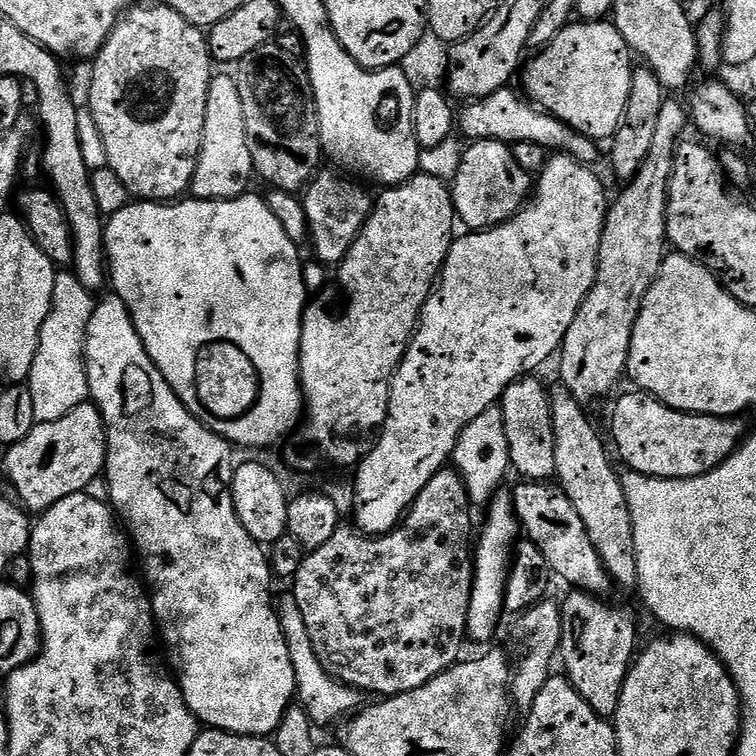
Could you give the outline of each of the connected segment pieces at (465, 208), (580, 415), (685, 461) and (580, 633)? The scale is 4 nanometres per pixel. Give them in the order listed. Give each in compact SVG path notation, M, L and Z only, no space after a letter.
M477 140L469 143L464 148L464 157L458 166L456 175L450 181L452 190L452 205L456 207L456 215L461 225L465 224L468 230L483 230L495 228L496 225L504 223L515 216L521 208L525 207L530 193L534 188L533 177L518 162L514 162L514 154L511 147L500 140Z
M559 390L560 392L553 391L550 399L552 401L552 421L554 422L554 442L556 443L556 475L555 479L558 481L561 488L564 489L564 493L570 498L570 502L574 502L574 510L578 510L578 515L581 516L582 522L586 522L586 530L588 531L588 537L594 546L596 552L604 562L604 569L608 572L608 575L612 577L613 581L617 585L620 584L632 584L637 583L636 575L638 574L638 562L636 561L636 551L634 550L634 530L632 529L632 519L630 518L630 510L628 509L628 503L626 502L626 494L624 488L620 485L620 476L618 472L612 469L612 460L608 457L608 452L604 449L604 440L596 433L596 428L592 425L592 420L588 417L589 409L585 405L577 402L576 399L571 396L566 390Z
M639 390L624 395L612 414L612 436L621 458L631 471L659 480L698 478L729 459L745 439L739 417L698 415L678 411Z
M572 590L569 593L569 596L562 600L564 637L560 640L559 655L562 657L562 664L564 660L565 670L563 669L563 671L566 673L566 679L578 690L578 694L582 694L582 698L588 703L590 710L594 710L599 716L605 718L615 717L624 680L628 677L628 669L632 667L634 657L638 652L636 624L626 609L611 608L604 601L607 599L601 598L599 595L583 590Z

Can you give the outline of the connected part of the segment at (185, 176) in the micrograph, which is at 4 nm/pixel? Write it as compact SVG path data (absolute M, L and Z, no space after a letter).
M156 2L153 8L137 6L117 23L92 66L92 85L88 88L86 106L94 114L94 122L98 122L98 134L102 134L102 146L106 146L108 169L121 179L129 194L141 201L172 202L183 197L191 189L199 162L207 92L214 75L207 35L186 22L178 10L167 8L162 2Z

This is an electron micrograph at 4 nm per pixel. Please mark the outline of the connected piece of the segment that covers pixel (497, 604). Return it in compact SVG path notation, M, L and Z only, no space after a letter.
M519 523L488 524L479 529L474 544L474 571L472 574L472 597L468 611L468 636L476 640L488 640L500 624L504 612L504 591L508 582L508 570L514 559L514 549L522 529Z

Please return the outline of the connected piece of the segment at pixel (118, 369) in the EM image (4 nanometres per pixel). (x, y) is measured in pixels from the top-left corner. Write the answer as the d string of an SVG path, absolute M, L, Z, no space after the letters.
M109 294L105 300L97 299L95 301L92 310L92 317L88 323L88 340L84 344L84 362L88 370L88 391L90 393L91 403L95 404L96 407L100 409L100 413L104 416L104 426L108 429L108 463L106 465L106 477L108 476L109 497L107 496L107 499L110 501L115 515L122 521L123 527L126 529L127 535L130 537L131 543L134 545L135 551L138 553L138 560L142 565L142 572L146 577L147 587L150 589L150 595L152 598L152 614L156 617L158 632L162 637L162 644L166 649L166 656L170 661L171 671L178 677L178 683L180 689L182 690L182 694L184 695L186 706L196 715L197 721L199 721L201 725L207 726L209 729L218 732L233 732L239 736L271 737L273 733L275 733L276 727L278 727L282 722L282 714L286 714L286 710L293 703L294 697L297 695L296 675L294 674L294 666L290 662L290 650L286 646L286 638L282 634L282 626L280 625L277 605L274 603L274 596L272 600L272 583L274 583L274 577L272 575L272 565L269 557L266 555L265 549L261 547L261 545L257 544L254 538L250 538L250 534L246 530L246 526L242 526L242 522L234 510L234 498L232 497L232 473L234 471L234 459L232 460L232 452L234 452L233 445L221 438L221 436L216 432L210 431L210 429L206 427L202 421L198 418L194 418L190 414L190 410L186 410L184 403L182 403L182 401L180 401L180 399L174 394L174 390L166 382L166 378L158 370L156 363L154 363L154 361L150 358L150 354L142 342L142 338L134 326L132 315L128 312L128 307L123 304L120 297L115 294Z

